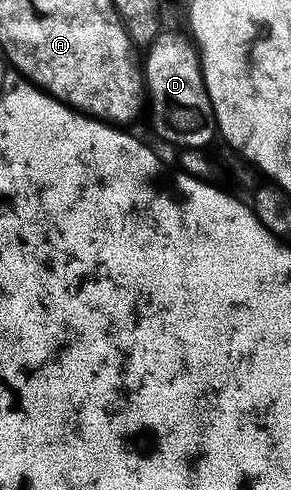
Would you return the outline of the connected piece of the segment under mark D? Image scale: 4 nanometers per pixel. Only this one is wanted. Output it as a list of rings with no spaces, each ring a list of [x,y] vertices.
[[[165,29],[147,47],[142,58],[146,96],[150,101],[150,110],[156,119],[152,126],[156,134],[165,143],[177,148],[208,148],[212,137],[217,137],[216,117],[206,92],[204,73],[200,67],[200,52],[196,43],[187,33],[175,34]]]

